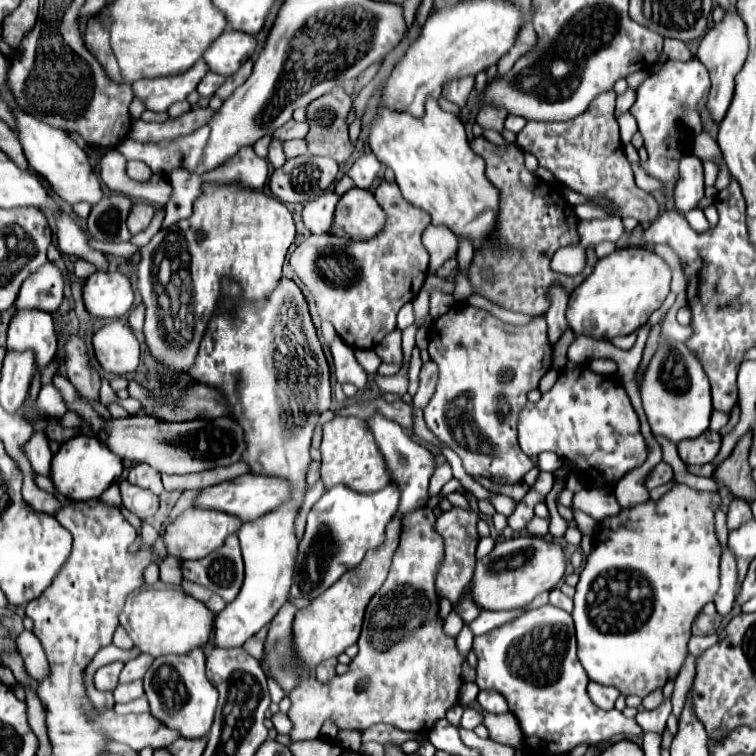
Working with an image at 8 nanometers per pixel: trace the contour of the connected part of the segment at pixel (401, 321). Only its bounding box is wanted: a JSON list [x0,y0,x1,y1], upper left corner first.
[397,304,415,330]

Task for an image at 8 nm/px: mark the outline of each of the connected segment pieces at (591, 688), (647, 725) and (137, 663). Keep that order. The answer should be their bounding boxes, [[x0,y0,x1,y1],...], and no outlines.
[[587,682,619,710],[635,698,671,732],[119,654,153,684]]

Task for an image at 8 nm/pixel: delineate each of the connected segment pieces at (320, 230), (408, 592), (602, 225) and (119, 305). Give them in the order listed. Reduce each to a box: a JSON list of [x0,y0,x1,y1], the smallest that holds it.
[[303,192,341,234],[289,508,467,740],[577,218,623,246],[83,270,133,318]]

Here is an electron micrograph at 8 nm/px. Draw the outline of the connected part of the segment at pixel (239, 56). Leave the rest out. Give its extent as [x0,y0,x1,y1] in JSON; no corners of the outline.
[203,30,257,76]

